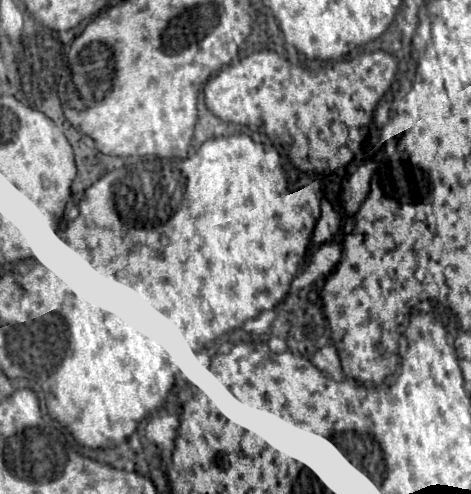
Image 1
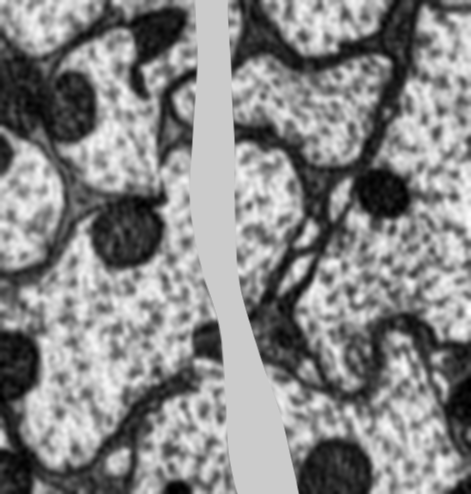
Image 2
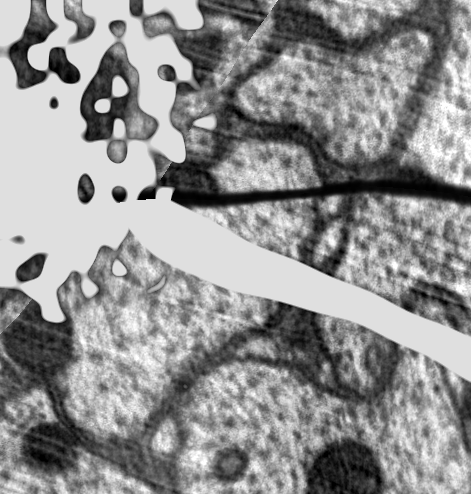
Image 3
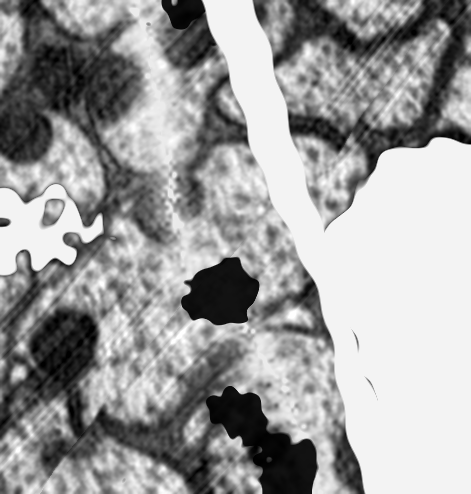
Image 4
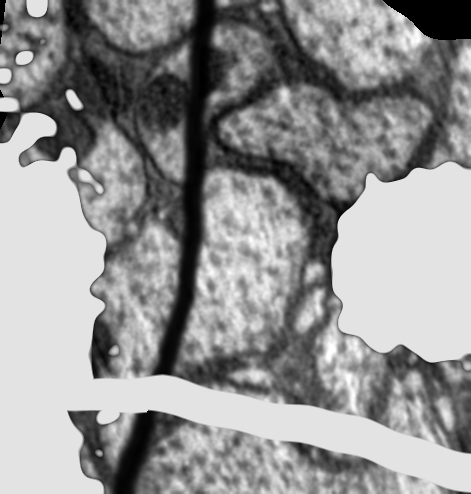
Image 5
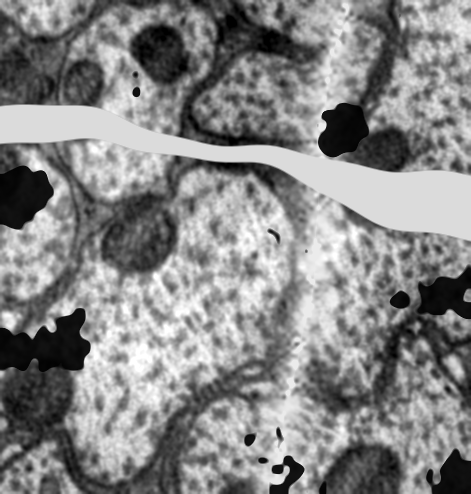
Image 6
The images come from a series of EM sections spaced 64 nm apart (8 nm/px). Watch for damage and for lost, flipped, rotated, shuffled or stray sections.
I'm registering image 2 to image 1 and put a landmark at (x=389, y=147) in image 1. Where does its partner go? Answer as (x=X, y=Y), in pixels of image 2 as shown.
(x=369, y=161)

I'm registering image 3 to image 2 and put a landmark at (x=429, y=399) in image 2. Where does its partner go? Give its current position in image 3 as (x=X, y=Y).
(x=445, y=403)

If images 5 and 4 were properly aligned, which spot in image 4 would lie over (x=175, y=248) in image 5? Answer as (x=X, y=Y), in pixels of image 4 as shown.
(x=141, y=240)

